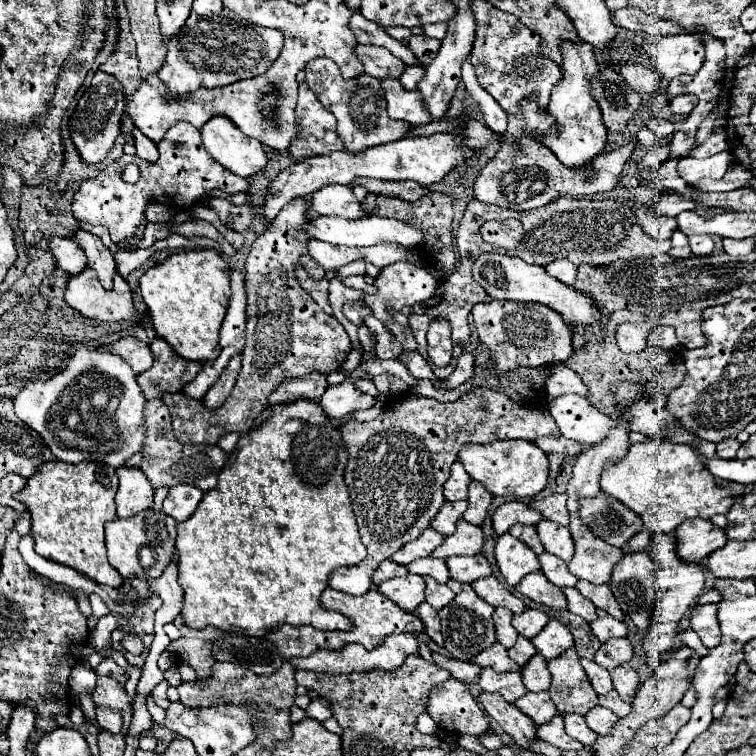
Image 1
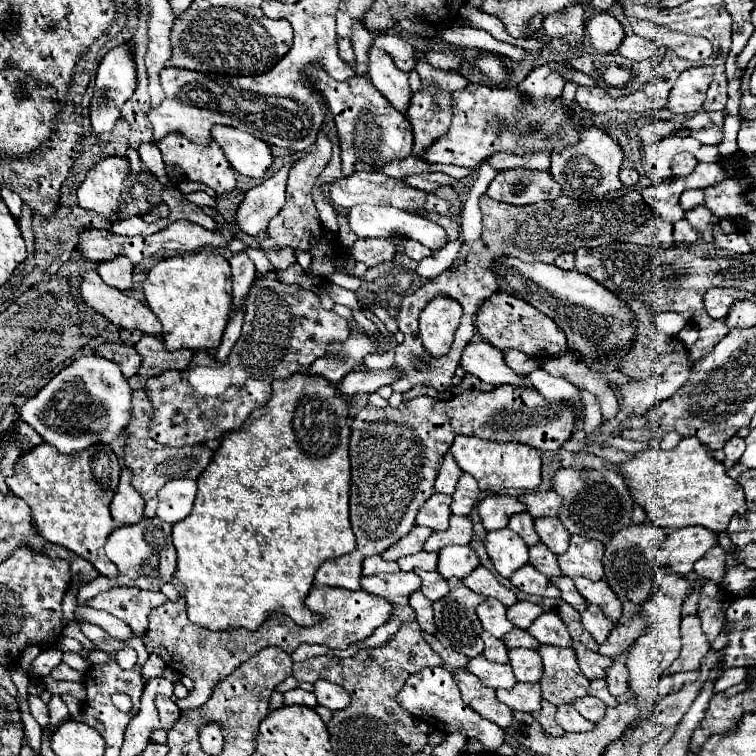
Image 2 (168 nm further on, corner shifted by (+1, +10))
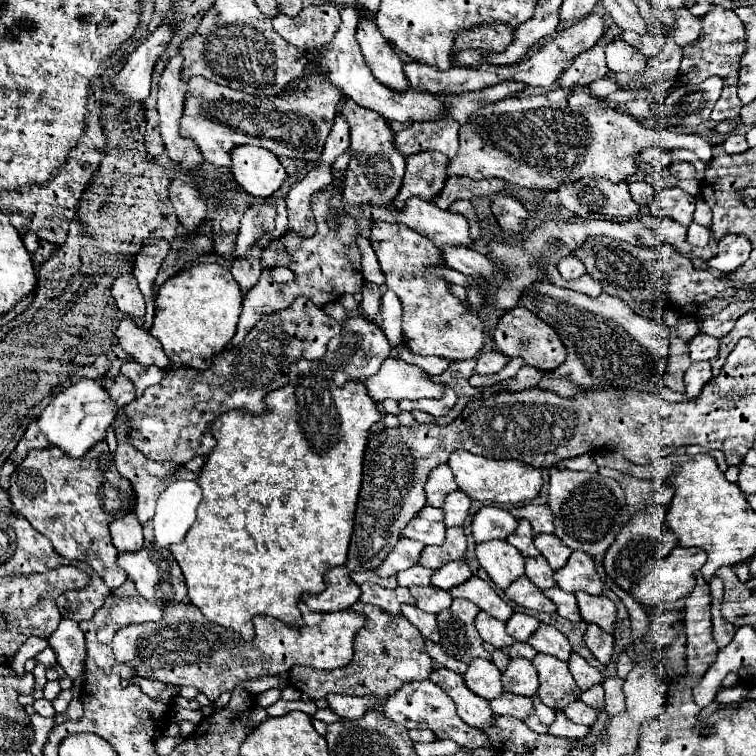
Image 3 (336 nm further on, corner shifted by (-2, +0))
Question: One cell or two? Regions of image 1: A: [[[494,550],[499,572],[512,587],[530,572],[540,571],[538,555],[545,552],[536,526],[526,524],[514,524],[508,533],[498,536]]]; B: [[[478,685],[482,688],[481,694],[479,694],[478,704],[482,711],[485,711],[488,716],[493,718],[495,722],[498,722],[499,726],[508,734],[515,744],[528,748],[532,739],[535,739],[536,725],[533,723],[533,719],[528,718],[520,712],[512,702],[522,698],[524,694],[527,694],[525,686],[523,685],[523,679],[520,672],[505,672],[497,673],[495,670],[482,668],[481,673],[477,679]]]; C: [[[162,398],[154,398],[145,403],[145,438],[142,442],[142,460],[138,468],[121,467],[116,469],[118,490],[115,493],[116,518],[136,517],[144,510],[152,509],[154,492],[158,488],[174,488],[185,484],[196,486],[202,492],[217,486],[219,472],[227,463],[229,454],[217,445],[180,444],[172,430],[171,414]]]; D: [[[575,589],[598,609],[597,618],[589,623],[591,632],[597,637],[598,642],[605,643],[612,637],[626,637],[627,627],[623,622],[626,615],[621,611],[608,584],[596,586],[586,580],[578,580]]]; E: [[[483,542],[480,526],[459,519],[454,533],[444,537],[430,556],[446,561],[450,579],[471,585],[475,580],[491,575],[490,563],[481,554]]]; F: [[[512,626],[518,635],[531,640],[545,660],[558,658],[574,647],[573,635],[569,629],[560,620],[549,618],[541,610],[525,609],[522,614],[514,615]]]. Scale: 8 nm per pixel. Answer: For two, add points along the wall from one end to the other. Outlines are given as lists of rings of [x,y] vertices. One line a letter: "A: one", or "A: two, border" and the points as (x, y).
A: two, border (508, 533), (520, 539), (537, 555)
B: two, border (483, 691), (497, 692), (511, 703)
C: two, border (138, 466), (149, 484), (155, 489)
D: two, border (598, 609), (604, 609), (616, 619), (622, 621)
E: two, border (480, 553), (453, 555), (445, 560)
F: two, border (550, 618), (541, 629), (530, 639)

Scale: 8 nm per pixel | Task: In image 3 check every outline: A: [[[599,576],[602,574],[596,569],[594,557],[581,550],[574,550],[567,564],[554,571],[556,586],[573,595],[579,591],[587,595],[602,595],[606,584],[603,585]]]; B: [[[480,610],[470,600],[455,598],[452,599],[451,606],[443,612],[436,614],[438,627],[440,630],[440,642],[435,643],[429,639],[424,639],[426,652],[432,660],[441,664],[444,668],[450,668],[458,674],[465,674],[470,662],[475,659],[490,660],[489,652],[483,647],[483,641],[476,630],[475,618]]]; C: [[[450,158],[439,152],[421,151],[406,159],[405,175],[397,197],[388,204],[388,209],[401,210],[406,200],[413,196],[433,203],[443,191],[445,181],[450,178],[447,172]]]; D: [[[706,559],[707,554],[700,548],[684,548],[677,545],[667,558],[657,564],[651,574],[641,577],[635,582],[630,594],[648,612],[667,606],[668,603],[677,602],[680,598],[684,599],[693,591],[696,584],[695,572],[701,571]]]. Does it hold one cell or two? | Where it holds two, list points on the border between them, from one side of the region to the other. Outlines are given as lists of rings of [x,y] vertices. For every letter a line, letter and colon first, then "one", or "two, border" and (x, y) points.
A: one
B: two, border (438, 643), (446, 653), (467, 665)
C: one
D: one

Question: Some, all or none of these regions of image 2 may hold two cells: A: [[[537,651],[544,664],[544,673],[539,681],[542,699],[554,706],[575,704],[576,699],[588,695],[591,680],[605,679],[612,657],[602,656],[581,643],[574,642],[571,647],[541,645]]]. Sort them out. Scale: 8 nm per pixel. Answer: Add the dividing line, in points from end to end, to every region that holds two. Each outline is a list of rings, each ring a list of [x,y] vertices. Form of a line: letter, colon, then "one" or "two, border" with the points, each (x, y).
A: two, border (572, 646), (579, 669), (590, 680)

